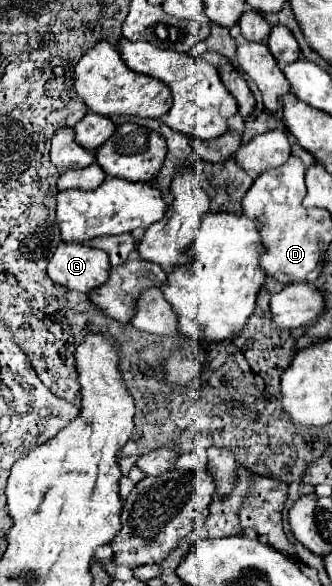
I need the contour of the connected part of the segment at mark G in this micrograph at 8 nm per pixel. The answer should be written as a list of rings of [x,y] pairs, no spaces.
[[[61,242],[47,266],[47,274],[59,286],[77,292],[91,292],[107,282],[109,268],[109,258],[103,250],[87,244]]]

